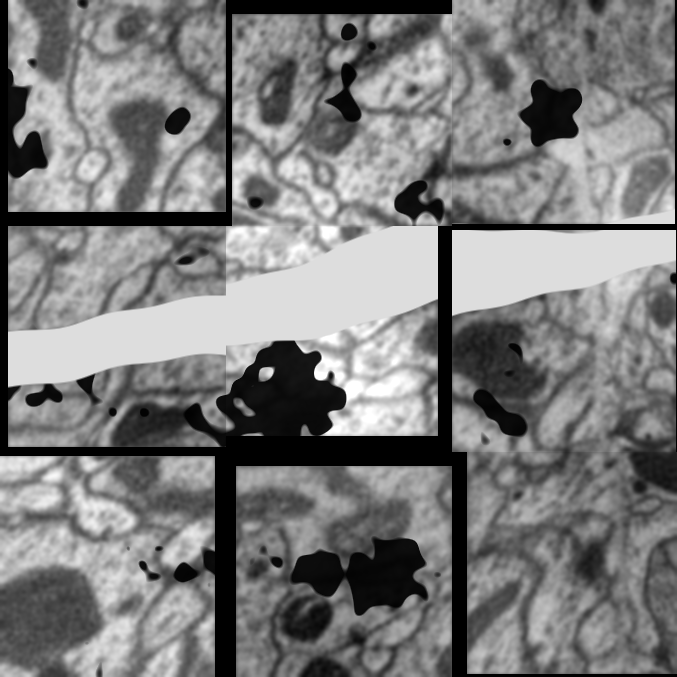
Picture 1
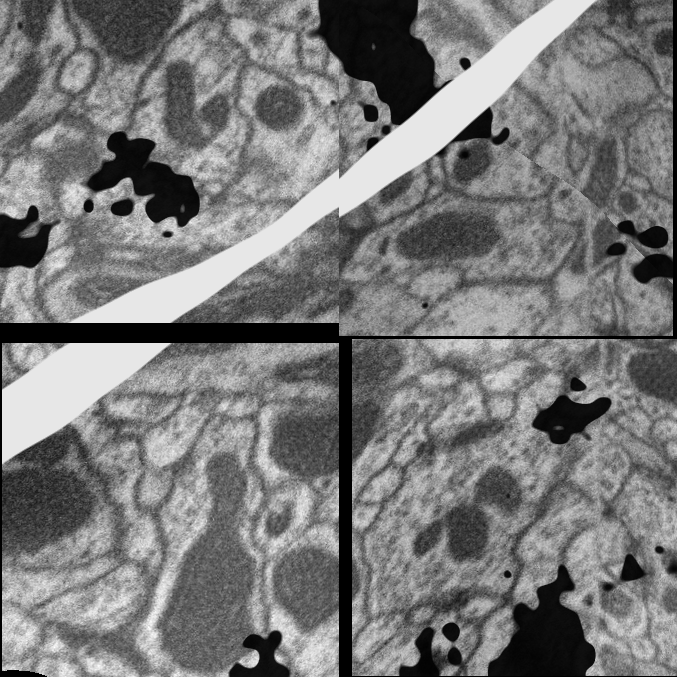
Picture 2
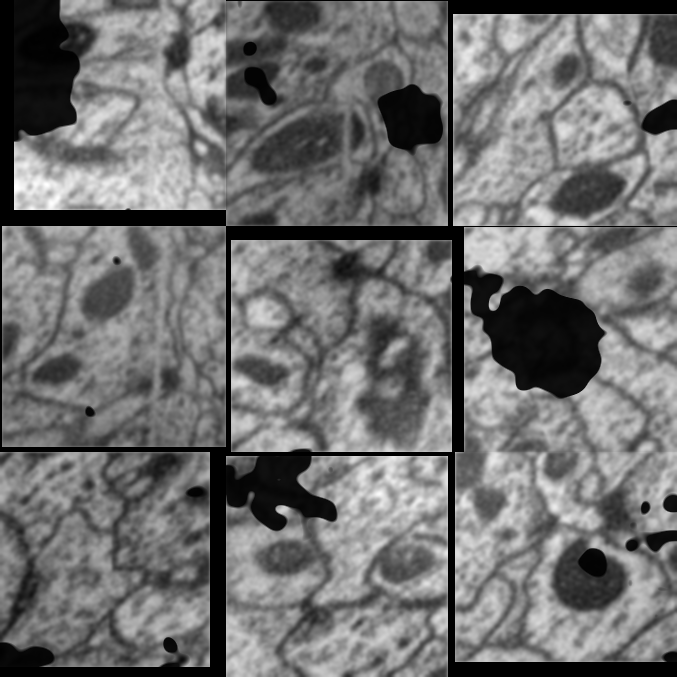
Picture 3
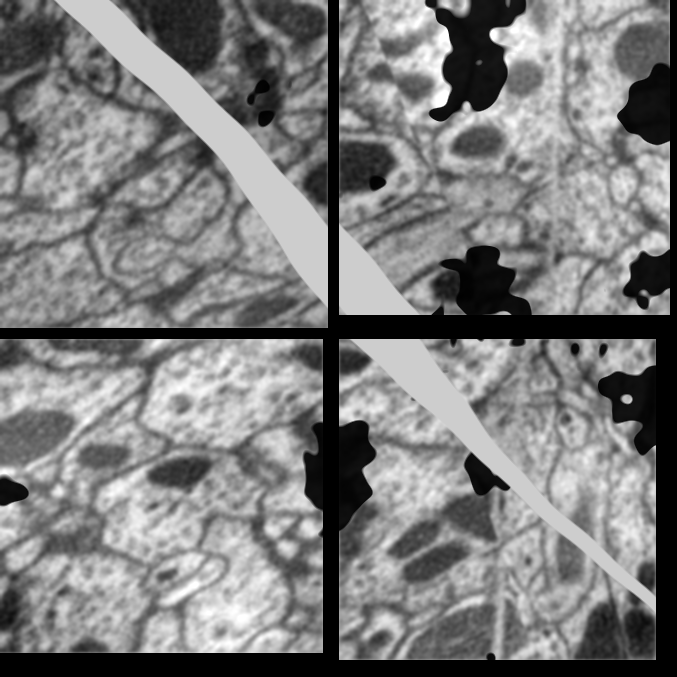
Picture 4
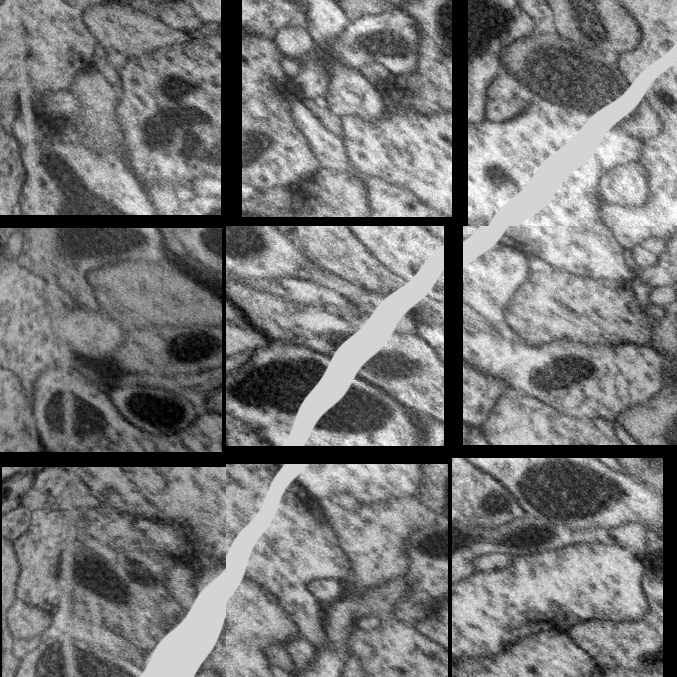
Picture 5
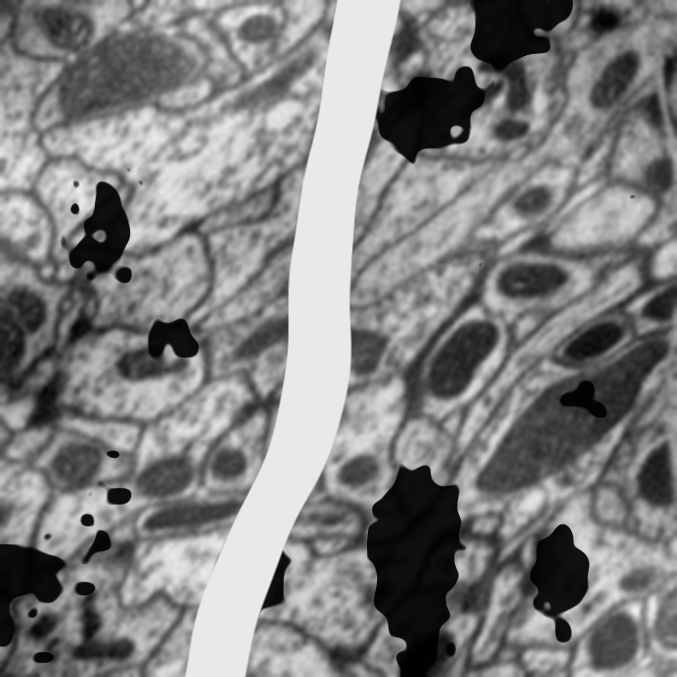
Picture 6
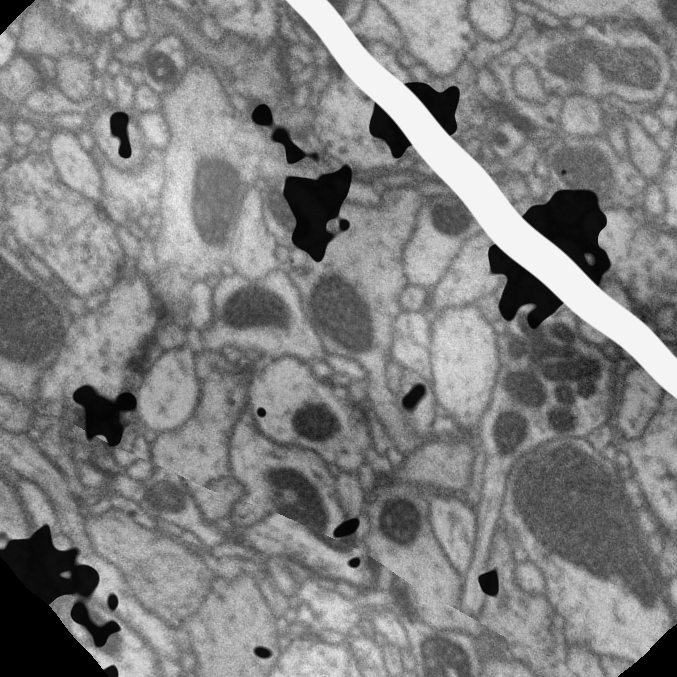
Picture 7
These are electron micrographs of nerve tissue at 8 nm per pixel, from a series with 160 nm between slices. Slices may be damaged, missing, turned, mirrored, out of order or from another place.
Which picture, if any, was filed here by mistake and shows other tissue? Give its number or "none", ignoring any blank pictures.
7

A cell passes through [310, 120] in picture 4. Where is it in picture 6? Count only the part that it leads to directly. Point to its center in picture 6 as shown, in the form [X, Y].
[184, 165]

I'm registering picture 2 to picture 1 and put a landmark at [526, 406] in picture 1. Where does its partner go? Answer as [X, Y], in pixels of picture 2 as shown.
[512, 306]

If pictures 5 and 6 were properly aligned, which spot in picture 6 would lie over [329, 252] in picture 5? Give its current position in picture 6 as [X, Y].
[392, 237]

